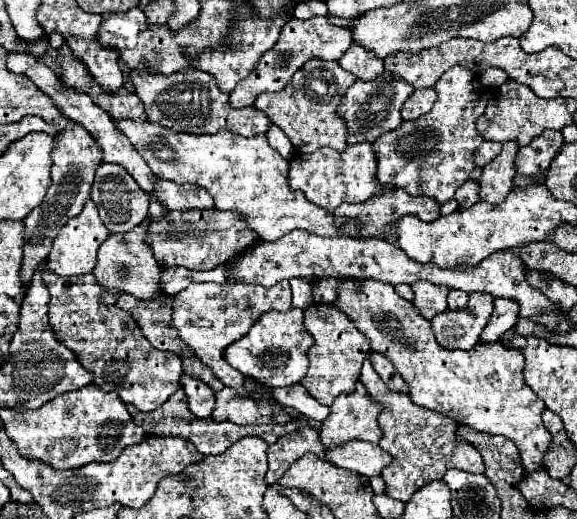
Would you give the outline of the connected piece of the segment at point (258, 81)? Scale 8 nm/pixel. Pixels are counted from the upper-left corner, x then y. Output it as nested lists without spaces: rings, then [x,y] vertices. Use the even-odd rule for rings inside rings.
[[[290,17],[288,23],[284,25],[274,49],[264,53],[260,57],[256,69],[248,77],[244,77],[244,81],[240,81],[240,85],[236,85],[236,89],[230,93],[230,105],[234,109],[250,107],[250,105],[254,105],[254,101],[260,93],[282,91],[286,87],[286,83],[292,79],[292,75],[306,61],[310,61],[310,59],[338,61],[348,51],[350,45],[352,45],[352,33],[348,33],[348,29],[340,29],[336,25],[330,25],[328,17],[310,17],[306,21]]]

